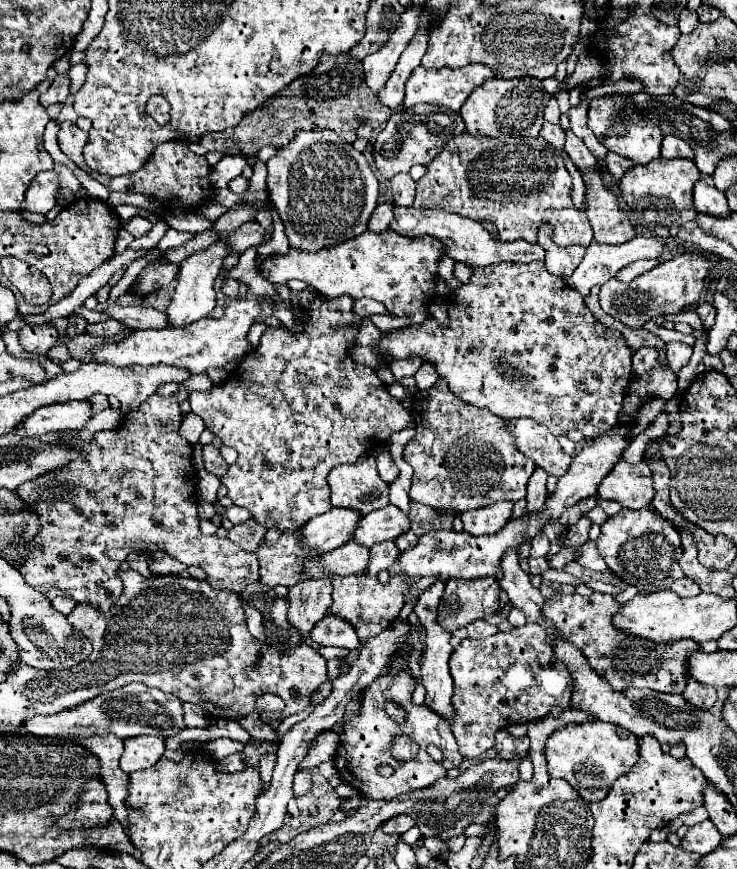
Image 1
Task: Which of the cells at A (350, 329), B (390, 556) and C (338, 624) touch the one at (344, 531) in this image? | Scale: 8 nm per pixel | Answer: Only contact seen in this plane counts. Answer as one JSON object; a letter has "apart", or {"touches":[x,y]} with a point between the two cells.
{"A":{"touches":[313,517]},"B":"apart","C":"apart"}

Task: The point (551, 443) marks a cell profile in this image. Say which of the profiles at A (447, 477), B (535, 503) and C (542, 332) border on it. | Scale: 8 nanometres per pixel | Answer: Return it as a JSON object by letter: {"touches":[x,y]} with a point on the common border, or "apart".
{"A":{"touches":[516,444]},"B":{"touches":[542,469]},"C":{"touches":[534,421]}}

